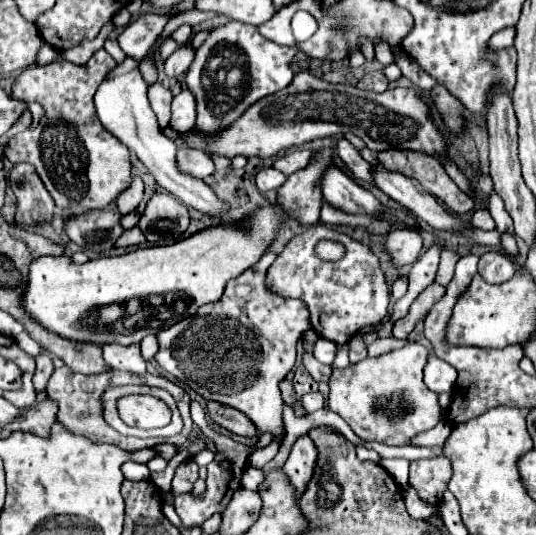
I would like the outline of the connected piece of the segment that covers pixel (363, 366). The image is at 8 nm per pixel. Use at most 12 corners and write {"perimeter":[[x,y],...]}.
{"perimeter":[[425,347],[333,369],[329,409],[365,441],[439,423]]}

